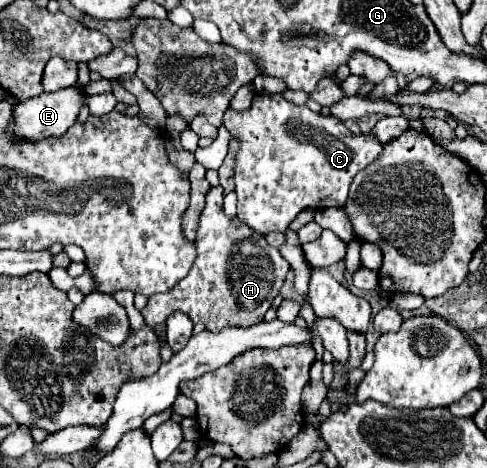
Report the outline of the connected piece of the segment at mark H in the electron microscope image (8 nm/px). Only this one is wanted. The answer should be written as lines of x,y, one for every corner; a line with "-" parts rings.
212,187
206,195
206,207
200,215
194,243
198,247
198,257
188,277
174,289
148,299
148,305
142,309
146,325
152,329
164,325
174,311
184,311
194,323
204,323
208,331
220,331
230,323
242,327
260,323
264,313
272,307
274,297
280,293
290,265
260,233
254,233
248,225
224,215
222,187

